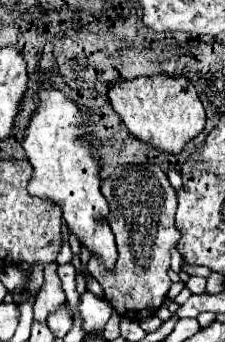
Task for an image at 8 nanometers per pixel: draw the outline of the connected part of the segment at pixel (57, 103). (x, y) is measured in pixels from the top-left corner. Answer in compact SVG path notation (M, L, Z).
M41 83L37 97L37 109L29 119L25 137L21 141L25 155L33 167L27 191L31 195L53 199L63 209L67 227L79 237L83 245L87 245L91 253L99 255L103 263L113 269L117 261L117 247L109 223L101 217L109 213L107 201L99 189L101 163L99 159L95 159L87 135L83 135L83 131L79 129L79 125L85 123L89 117L71 97L55 89L51 83Z

